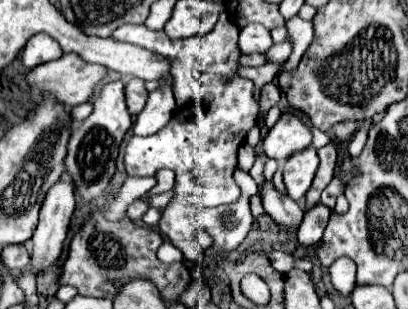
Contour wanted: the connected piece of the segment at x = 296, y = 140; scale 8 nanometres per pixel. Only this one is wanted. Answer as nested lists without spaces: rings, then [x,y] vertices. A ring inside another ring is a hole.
[[[283,114],[279,122],[269,130],[267,138],[263,140],[263,150],[267,158],[273,160],[287,160],[291,154],[301,152],[311,146],[311,132],[309,128],[293,114]]]

